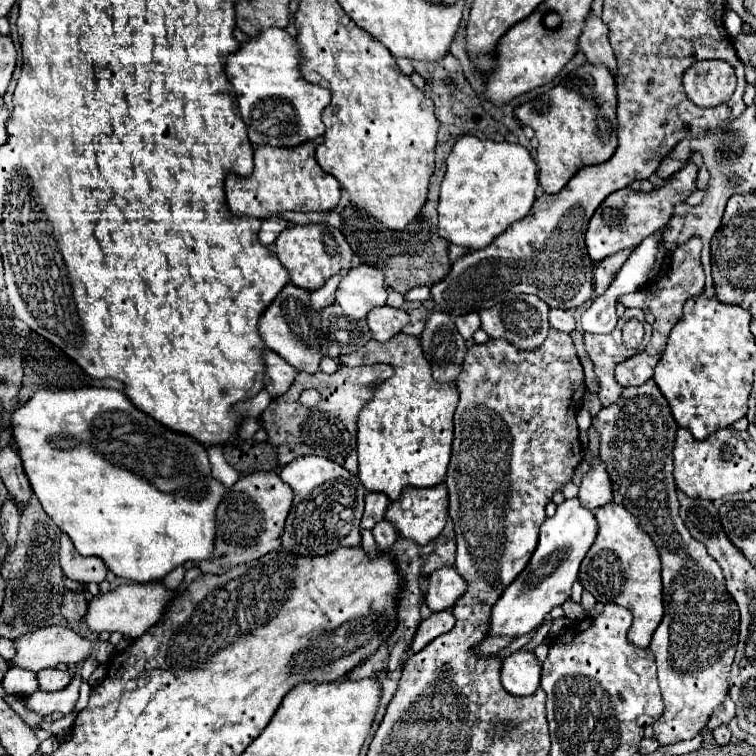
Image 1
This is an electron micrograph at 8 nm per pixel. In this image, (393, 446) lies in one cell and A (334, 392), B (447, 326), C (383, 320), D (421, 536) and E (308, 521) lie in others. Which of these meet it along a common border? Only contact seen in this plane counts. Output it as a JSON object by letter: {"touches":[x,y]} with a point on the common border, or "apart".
{"A":{"touches":[376,386]},"B":{"touches":[430,366]},"C":{"touches":[386,340]},"D":{"touches":[416,487]},"E":{"touches":[361,483]}}

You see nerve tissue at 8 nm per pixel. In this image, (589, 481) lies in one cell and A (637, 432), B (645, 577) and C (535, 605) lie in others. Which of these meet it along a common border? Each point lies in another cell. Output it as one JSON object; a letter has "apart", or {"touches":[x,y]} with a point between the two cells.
{"A":{"touches":[608,475]},"B":{"touches":[603,505]},"C":{"touches":[583,505]}}

